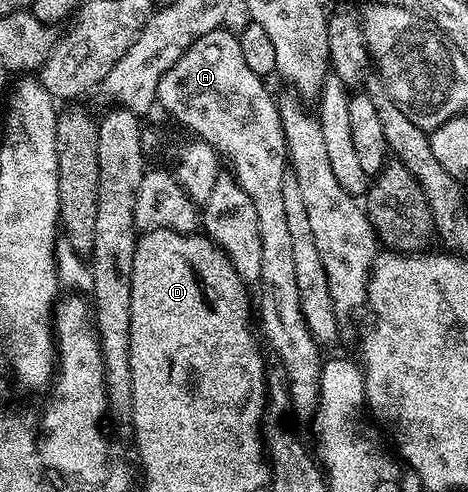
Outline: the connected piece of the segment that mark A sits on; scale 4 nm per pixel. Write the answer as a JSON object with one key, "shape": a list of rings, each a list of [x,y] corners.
{"shape":[[[225,27],[204,34],[204,38],[194,40],[192,46],[160,78],[157,107],[163,108],[174,120],[179,120],[186,128],[194,131],[197,139],[211,144],[223,157],[230,159],[229,171],[238,185],[252,198],[260,222],[260,278],[256,281],[256,316],[262,319],[261,335],[274,347],[278,355],[280,370],[286,377],[286,387],[290,390],[290,406],[293,415],[298,415],[306,422],[313,421],[318,408],[320,380],[324,356],[321,356],[318,341],[312,338],[304,322],[304,310],[300,306],[300,290],[296,286],[296,265],[292,259],[292,233],[288,230],[286,211],[284,211],[284,174],[288,171],[288,153],[282,119],[278,113],[278,101],[266,89],[267,81],[252,72],[244,62],[241,42],[233,32],[226,32]]]}

